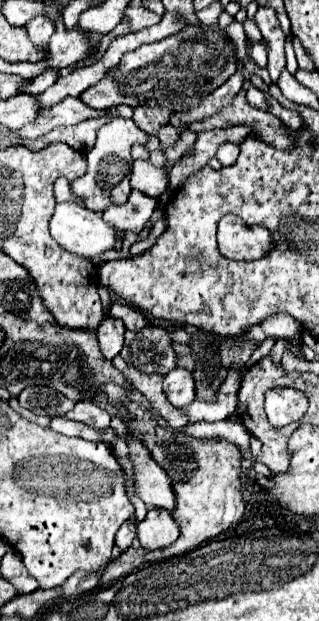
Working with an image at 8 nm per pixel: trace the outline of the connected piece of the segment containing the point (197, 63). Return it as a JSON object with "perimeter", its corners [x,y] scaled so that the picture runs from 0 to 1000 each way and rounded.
{"perimeter":[[[646,39],[583,42],[558,55],[539,55],[502,68],[445,71],[420,84],[389,87],[376,106],[351,110],[301,138],[282,138],[251,158],[263,161],[263,167],[276,167],[282,174],[301,174],[301,177],[332,177],[332,174],[370,171],[370,167],[426,174],[458,164],[464,171],[520,171],[539,180],[583,180],[583,177],[608,174],[627,164],[627,158],[652,155],[690,135],[702,135],[721,126],[721,119],[734,119],[740,113],[746,113],[740,81],[702,48],[690,48],[683,42],[646,42]]]}

